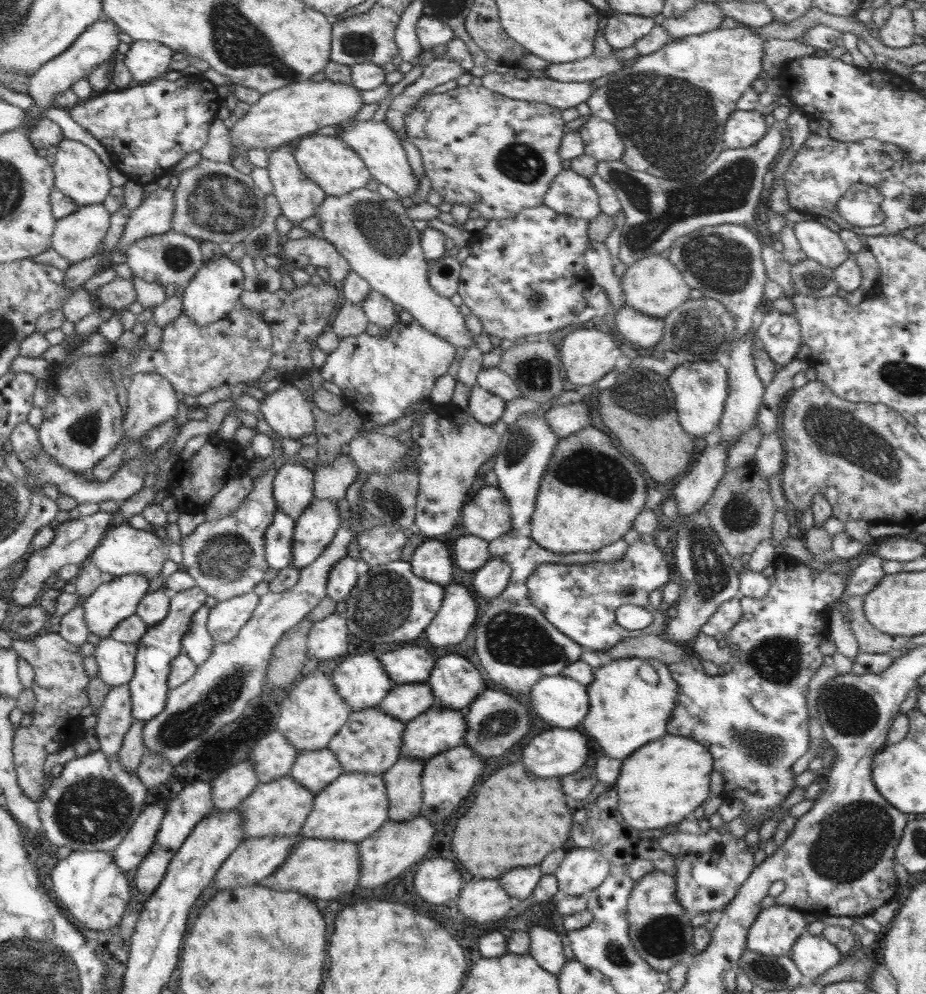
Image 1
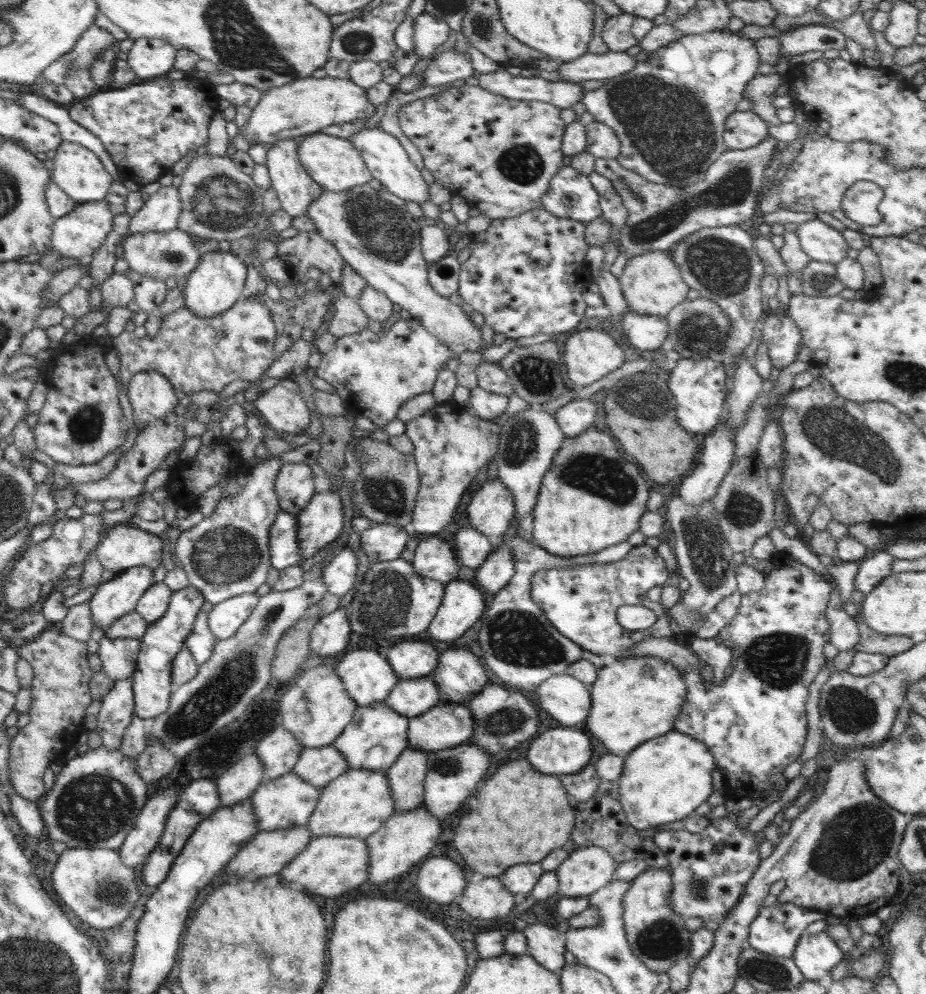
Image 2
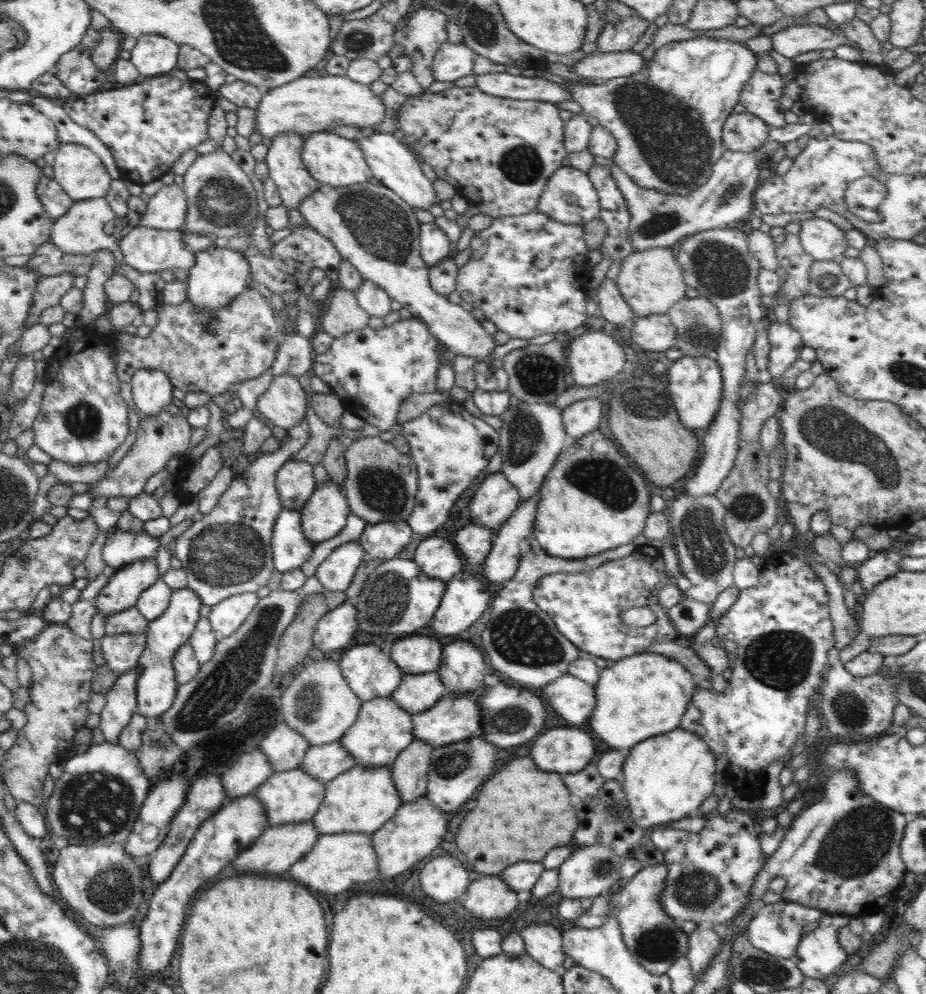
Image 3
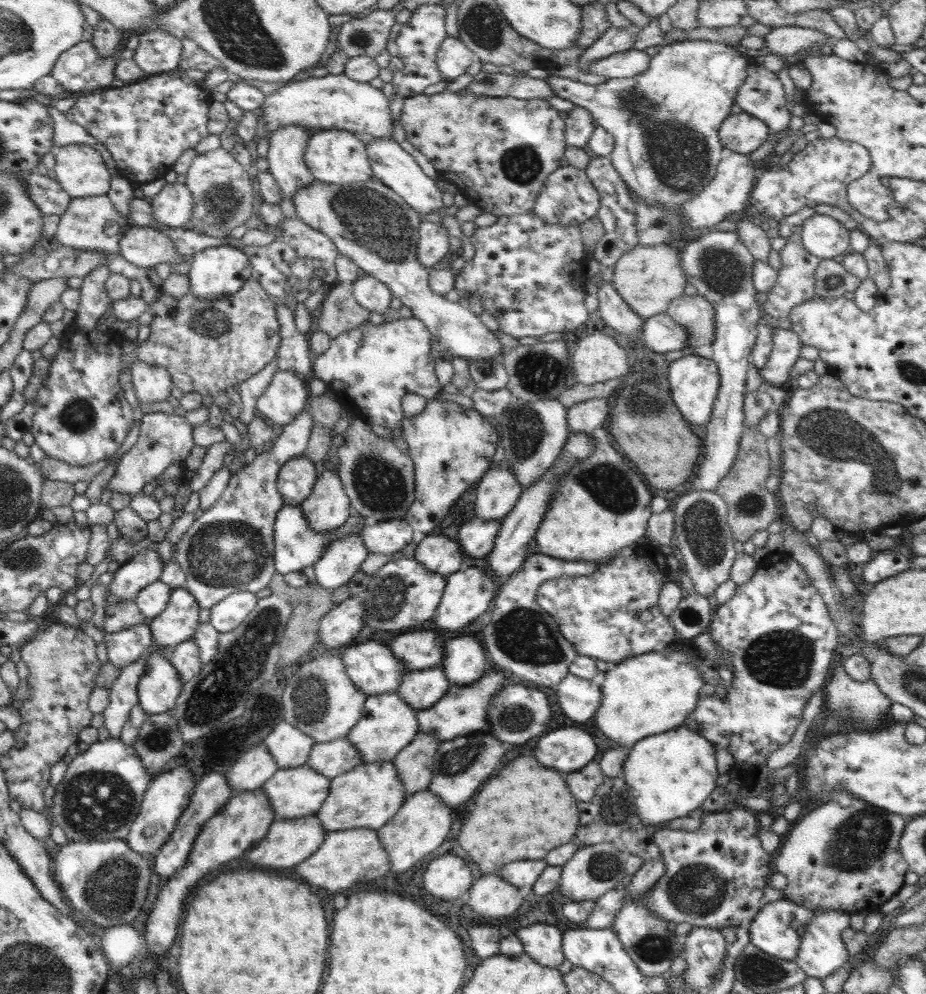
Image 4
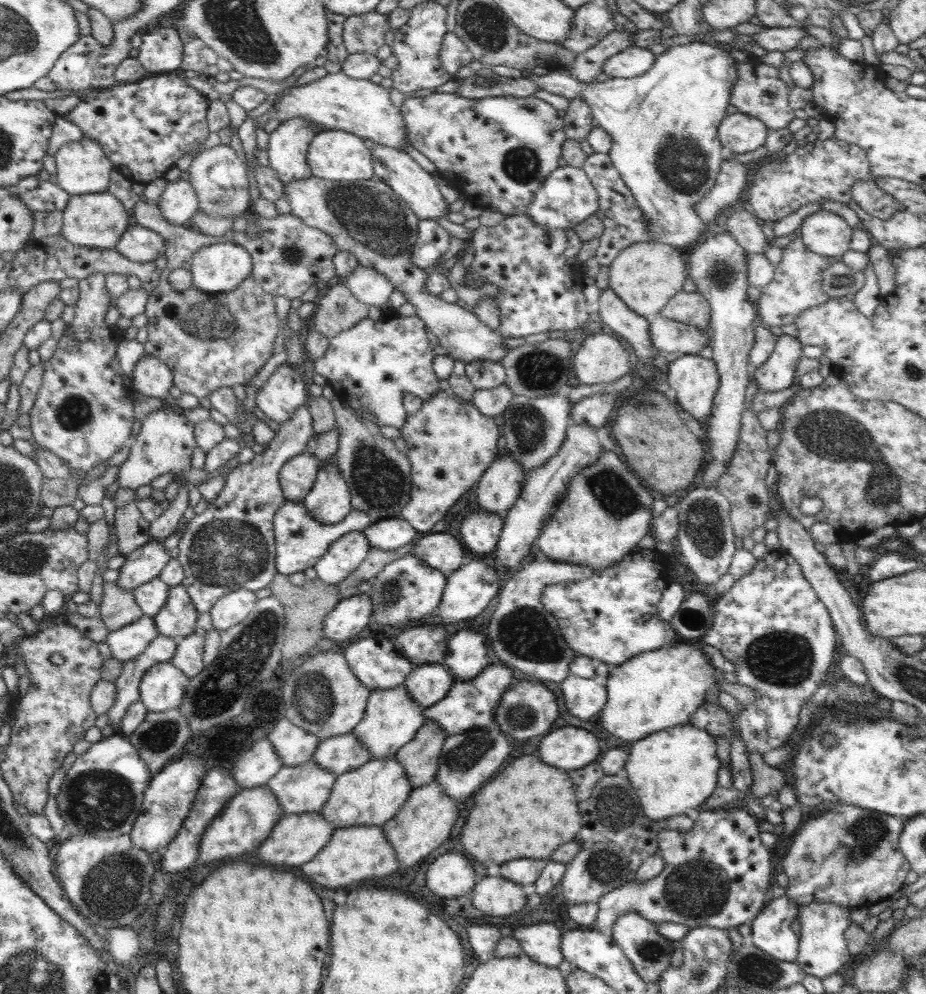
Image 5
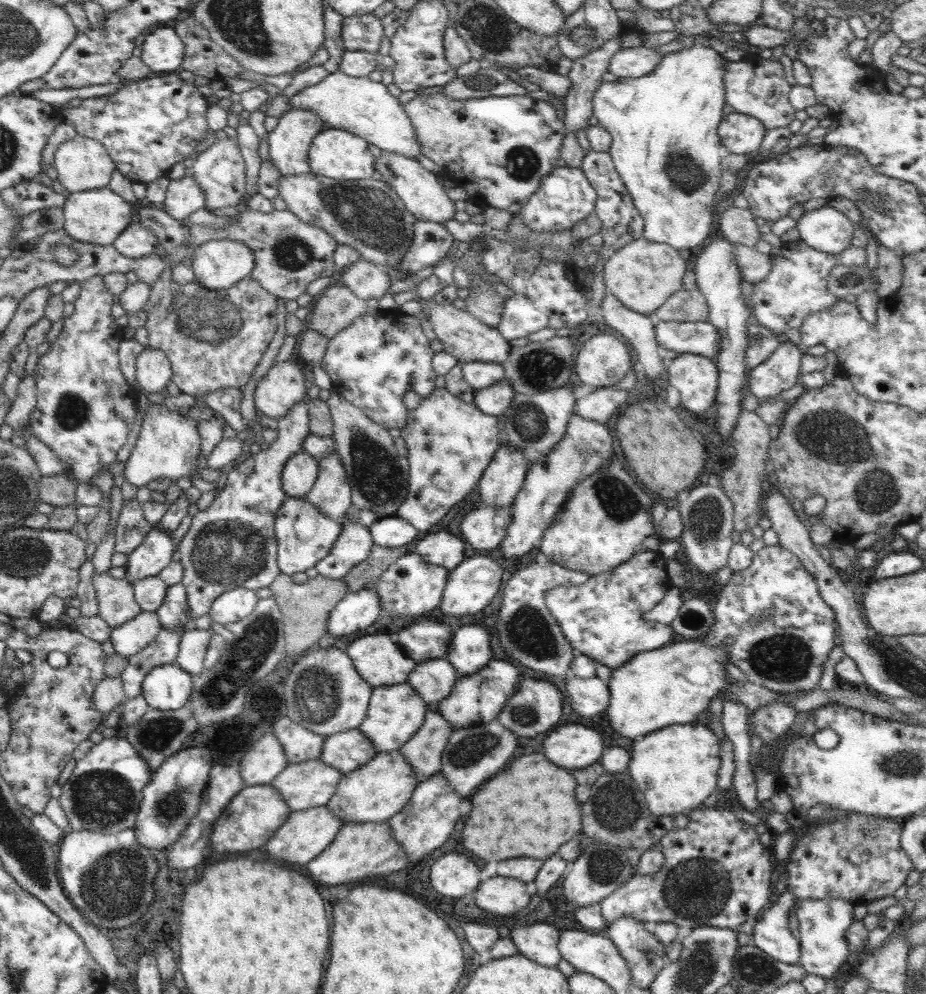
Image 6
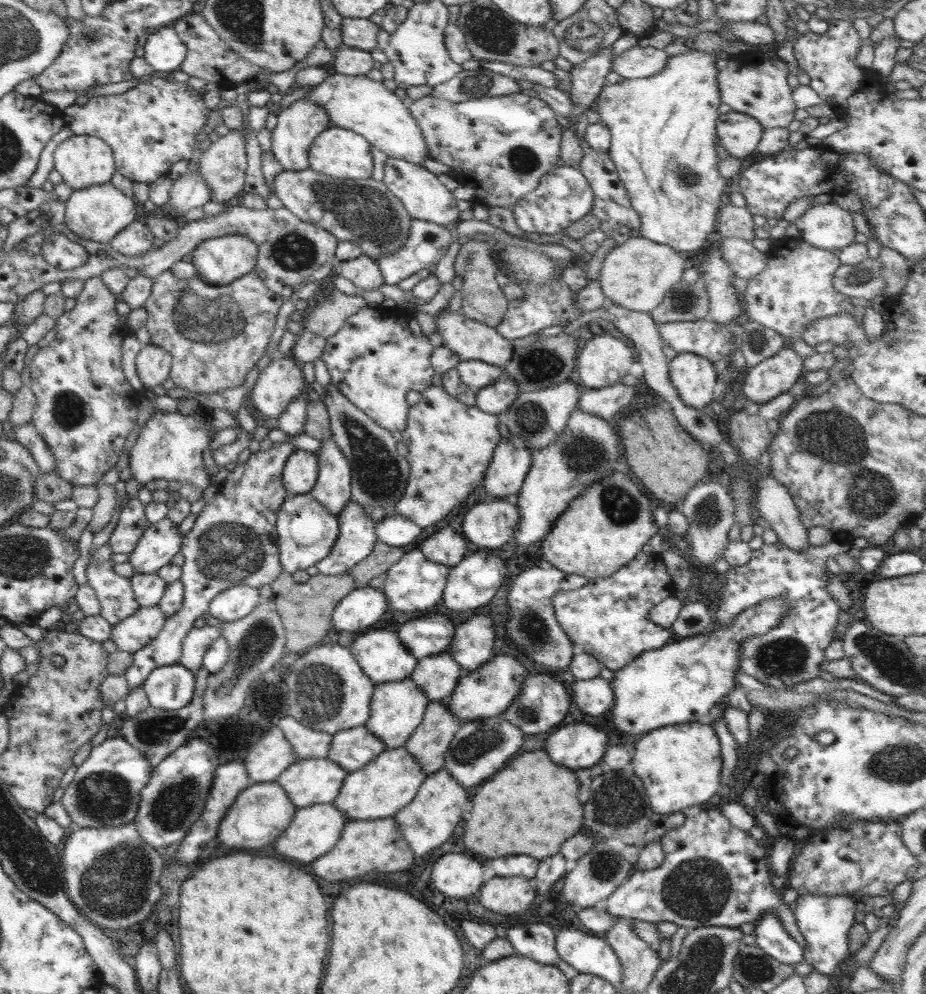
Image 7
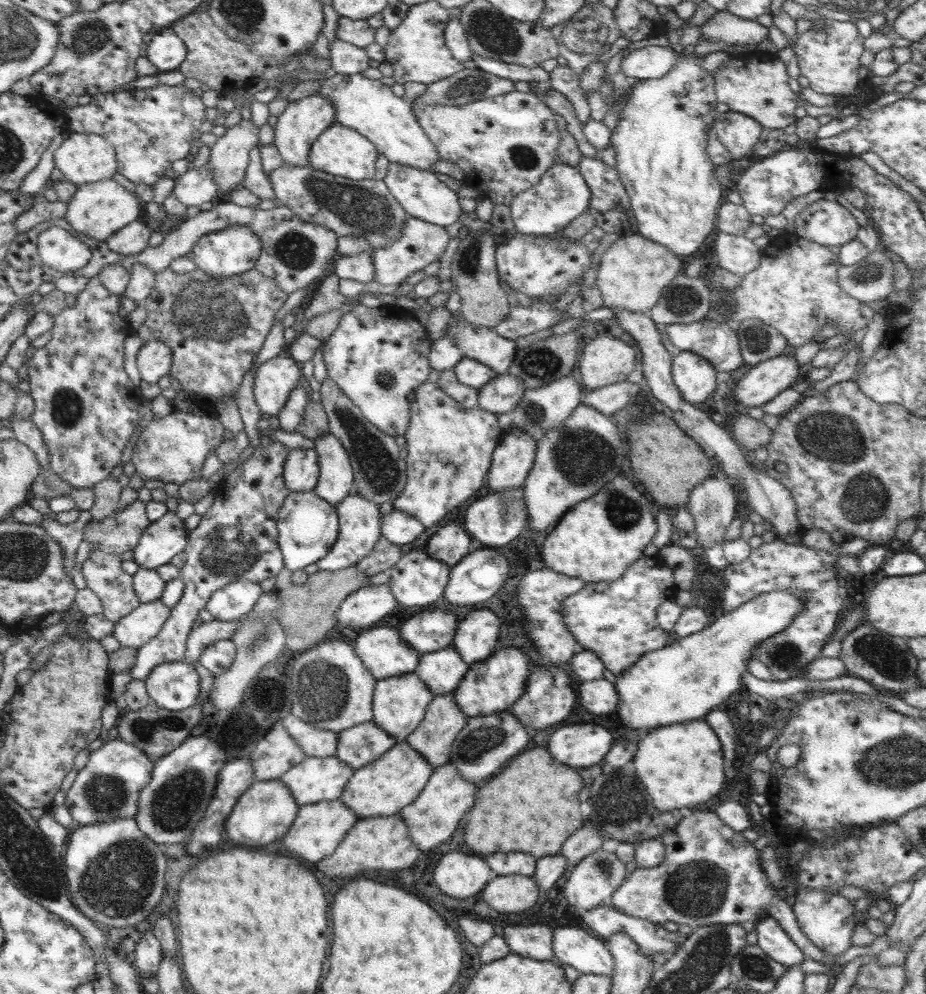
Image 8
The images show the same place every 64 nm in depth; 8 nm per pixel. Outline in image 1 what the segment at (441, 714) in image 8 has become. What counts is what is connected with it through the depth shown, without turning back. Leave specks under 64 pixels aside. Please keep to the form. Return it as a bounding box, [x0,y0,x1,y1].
[382,756,423,821]

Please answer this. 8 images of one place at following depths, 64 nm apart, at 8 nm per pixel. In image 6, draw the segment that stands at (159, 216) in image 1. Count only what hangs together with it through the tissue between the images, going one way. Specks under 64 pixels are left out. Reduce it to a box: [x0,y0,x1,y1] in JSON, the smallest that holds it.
[163,175,205,224]

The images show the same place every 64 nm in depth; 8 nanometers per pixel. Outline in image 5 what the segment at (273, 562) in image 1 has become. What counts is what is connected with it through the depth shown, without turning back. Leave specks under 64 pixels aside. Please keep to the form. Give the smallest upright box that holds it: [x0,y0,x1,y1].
[273,501,370,577]

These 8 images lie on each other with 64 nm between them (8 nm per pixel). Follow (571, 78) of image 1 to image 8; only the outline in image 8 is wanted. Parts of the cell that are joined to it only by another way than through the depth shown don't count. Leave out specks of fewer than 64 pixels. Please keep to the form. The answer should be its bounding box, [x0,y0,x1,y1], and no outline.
[621,46,683,80]

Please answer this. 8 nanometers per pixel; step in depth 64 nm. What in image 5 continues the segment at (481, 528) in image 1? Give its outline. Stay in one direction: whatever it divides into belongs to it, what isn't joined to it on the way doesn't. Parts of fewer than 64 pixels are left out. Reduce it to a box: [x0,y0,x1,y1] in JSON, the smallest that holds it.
[473,450,525,514]

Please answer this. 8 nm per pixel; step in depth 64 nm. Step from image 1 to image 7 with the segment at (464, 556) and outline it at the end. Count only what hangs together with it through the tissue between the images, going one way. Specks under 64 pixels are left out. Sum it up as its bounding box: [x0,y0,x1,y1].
[462,494,520,550]

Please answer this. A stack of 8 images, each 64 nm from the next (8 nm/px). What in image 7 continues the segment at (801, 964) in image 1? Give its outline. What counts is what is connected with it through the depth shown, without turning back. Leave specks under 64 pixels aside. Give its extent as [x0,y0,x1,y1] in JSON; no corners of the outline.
[791,895,857,977]

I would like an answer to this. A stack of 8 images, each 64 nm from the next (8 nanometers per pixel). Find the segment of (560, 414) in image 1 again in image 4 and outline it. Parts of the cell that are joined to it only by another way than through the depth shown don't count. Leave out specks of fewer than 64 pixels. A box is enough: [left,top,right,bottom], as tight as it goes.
[567,398,608,435]

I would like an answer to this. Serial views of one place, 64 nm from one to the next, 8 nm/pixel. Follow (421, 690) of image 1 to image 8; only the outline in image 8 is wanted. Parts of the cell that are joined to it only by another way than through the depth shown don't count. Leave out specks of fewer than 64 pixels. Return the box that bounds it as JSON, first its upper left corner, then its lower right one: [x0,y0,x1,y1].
[415,645,469,696]

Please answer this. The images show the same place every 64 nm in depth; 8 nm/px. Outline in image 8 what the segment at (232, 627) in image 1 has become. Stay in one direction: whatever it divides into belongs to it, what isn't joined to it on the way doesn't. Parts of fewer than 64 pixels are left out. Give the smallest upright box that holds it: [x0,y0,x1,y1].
[205,580,263,621]

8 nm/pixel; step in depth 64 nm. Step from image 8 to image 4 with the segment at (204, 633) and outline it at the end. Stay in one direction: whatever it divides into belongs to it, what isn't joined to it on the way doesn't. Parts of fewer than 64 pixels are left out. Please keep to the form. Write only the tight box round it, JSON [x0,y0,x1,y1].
[168,639,203,683]

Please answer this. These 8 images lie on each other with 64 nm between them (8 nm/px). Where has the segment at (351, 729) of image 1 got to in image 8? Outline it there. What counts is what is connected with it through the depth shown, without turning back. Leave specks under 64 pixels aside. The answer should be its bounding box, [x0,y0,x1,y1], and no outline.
[373,672,433,743]

